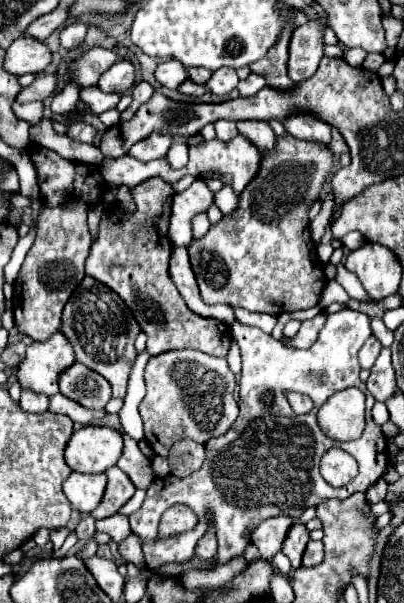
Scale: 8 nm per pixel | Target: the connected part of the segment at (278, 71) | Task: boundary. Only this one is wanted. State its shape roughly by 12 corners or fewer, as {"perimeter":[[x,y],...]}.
{"perimeter":[[291,28],[265,56],[249,66],[267,86],[291,88],[285,68]]}

